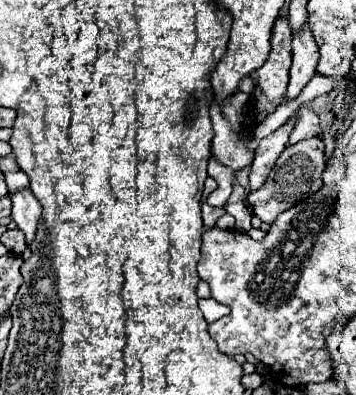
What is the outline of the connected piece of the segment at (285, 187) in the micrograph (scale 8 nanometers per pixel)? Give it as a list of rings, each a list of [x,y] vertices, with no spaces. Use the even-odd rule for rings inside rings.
[[[319,137],[299,141],[297,145],[285,147],[281,157],[277,159],[273,171],[269,173],[267,181],[263,183],[261,189],[253,191],[247,195],[247,203],[253,209],[253,213],[263,221],[263,223],[273,223],[277,215],[303,199],[311,197],[323,183],[321,183],[321,173],[325,171],[325,155],[323,155],[323,141]]]

